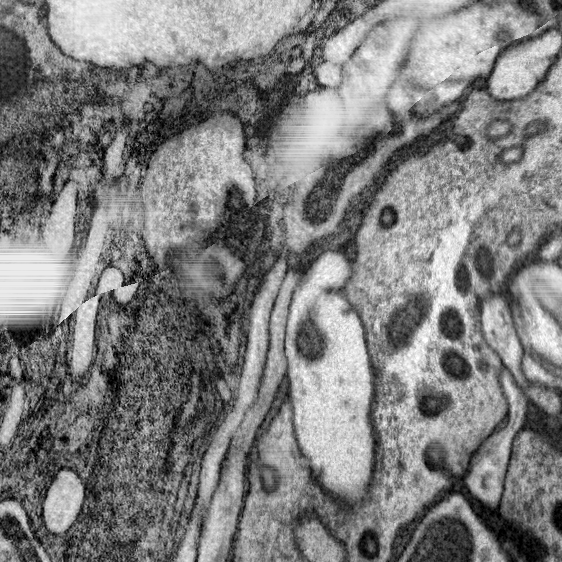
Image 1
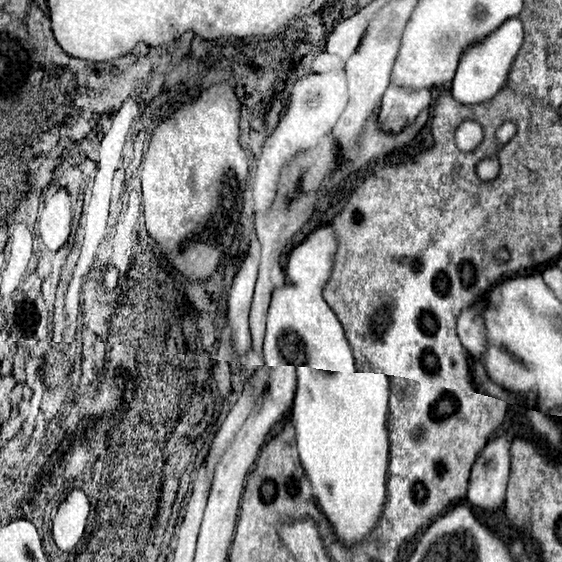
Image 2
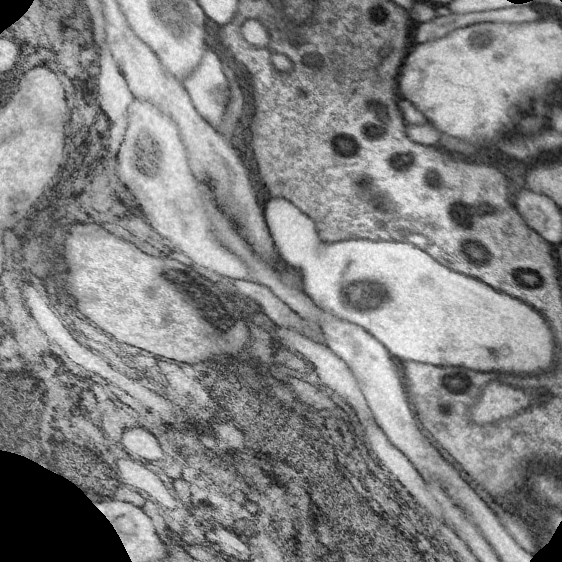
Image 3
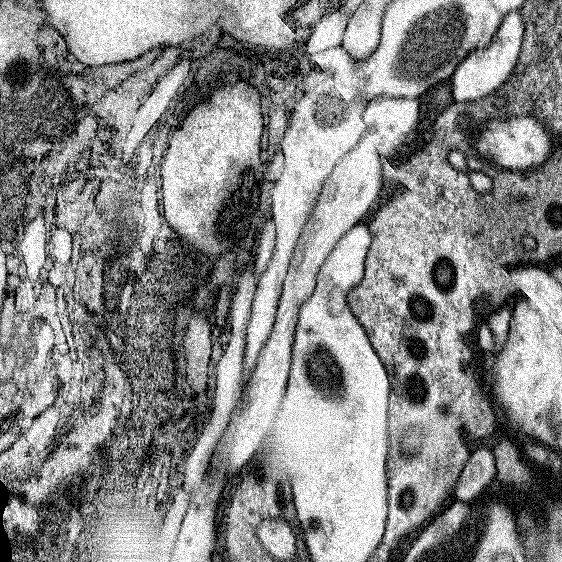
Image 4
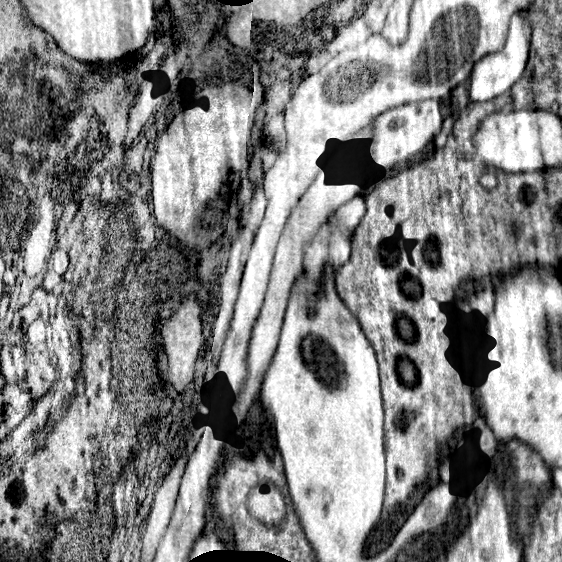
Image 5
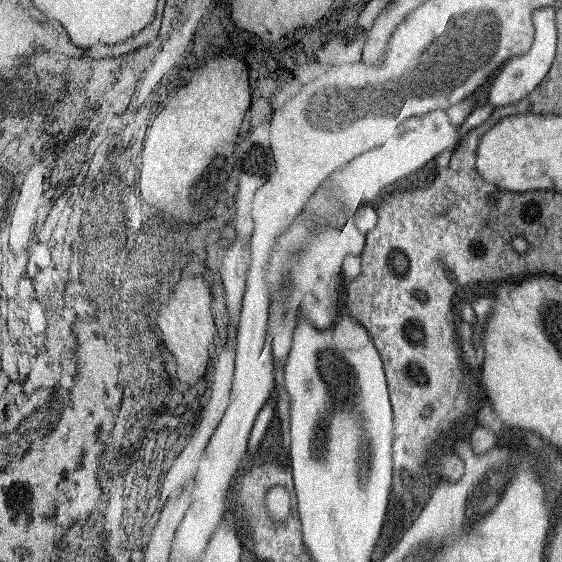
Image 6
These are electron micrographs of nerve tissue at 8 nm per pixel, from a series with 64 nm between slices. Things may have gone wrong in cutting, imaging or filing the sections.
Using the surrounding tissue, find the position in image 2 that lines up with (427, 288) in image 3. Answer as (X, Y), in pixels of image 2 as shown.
(360, 411)

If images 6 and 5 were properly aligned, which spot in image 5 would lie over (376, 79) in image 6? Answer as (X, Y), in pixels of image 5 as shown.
(395, 49)

